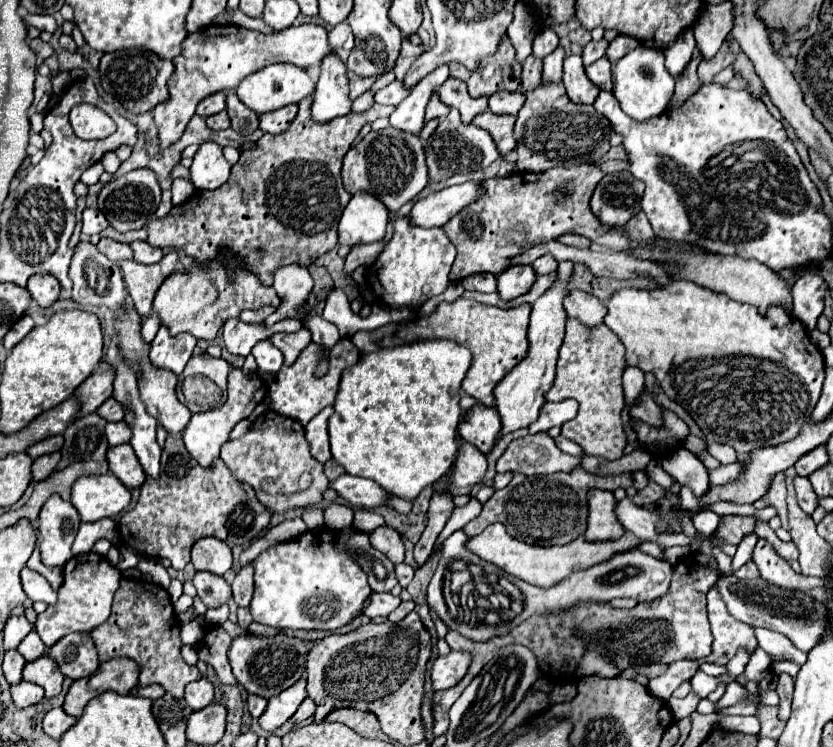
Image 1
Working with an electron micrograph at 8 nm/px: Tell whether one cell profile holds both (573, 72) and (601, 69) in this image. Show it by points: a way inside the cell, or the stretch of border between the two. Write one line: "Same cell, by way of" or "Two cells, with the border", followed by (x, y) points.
Two cells, with the border (584, 67), (585, 72), (589, 77), (589, 80), (591, 80), (591, 82), (595, 84), (595, 86), (598, 86), (600, 90)

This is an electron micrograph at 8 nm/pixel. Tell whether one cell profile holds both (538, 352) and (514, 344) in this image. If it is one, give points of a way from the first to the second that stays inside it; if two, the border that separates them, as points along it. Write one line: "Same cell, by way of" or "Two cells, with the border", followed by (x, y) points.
Two cells, with the border (494, 407), (494, 391), (497, 384), (521, 360), (527, 357), (529, 351), (529, 339), (527, 336), (532, 305)

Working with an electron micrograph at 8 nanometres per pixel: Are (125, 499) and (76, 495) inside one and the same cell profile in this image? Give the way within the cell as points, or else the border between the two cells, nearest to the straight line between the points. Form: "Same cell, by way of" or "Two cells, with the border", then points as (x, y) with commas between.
Same cell, by way of (80, 493)

